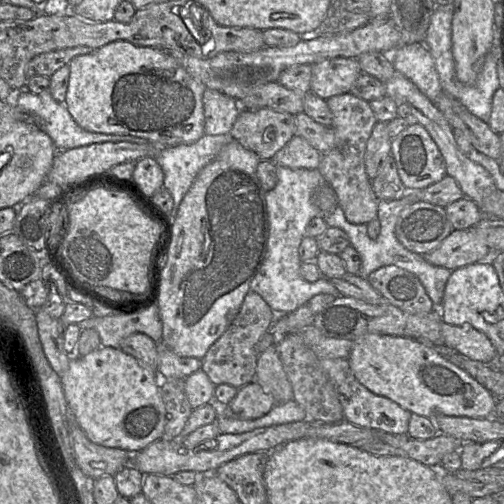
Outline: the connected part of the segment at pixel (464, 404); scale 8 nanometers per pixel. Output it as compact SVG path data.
M366 334L355 341L349 355L349 366L356 379L376 395L387 397L412 414L487 418L494 414L497 399L464 369L445 359L434 349L406 336Z

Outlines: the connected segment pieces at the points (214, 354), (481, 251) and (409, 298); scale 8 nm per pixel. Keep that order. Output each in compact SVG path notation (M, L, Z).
M250 290L228 329L201 358L201 370L206 373L215 386L227 384L240 388L255 381L259 357L256 344L260 337L272 327L275 319L276 313L268 303L258 293Z
M474 227L454 229L437 248L424 255L430 264L449 270L488 260L491 256L493 251L477 235Z
M395 265L378 268L368 281L389 303L410 314L427 314L434 303L413 273Z

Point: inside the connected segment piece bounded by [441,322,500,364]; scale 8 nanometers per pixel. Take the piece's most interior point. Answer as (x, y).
(465, 339)

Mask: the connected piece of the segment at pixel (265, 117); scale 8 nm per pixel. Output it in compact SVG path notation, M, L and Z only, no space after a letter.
M269 108L241 109L229 135L261 160L271 160L296 135L295 117Z

